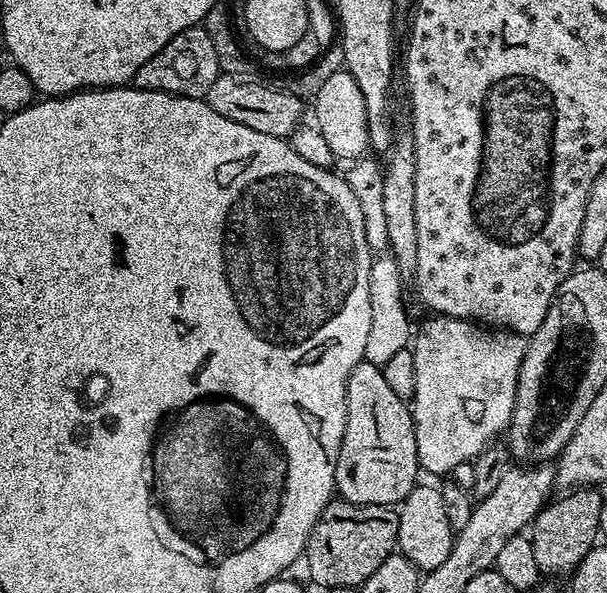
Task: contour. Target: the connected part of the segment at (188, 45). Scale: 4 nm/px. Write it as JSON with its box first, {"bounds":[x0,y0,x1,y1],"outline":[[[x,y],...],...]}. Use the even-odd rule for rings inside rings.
{"bounds":[133,27,222,99],"outline":[[[194,27],[179,31],[163,51],[151,55],[143,67],[133,77],[134,89],[147,91],[163,91],[180,97],[200,97],[202,99],[211,91],[211,83],[222,74],[219,67],[219,55],[215,55],[215,46],[211,43],[211,35],[203,27]]]}

